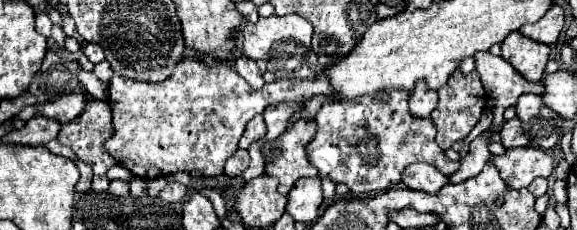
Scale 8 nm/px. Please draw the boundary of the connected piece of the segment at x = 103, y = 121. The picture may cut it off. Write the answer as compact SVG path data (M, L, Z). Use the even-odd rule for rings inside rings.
M87 94L87 106L85 106L85 110L79 114L79 118L63 124L61 130L59 130L59 136L57 136L57 140L63 146L69 146L75 152L77 160L83 160L83 162L91 164L91 168L93 168L93 190L95 192L105 192L107 190L109 180L107 180L105 172L115 164L115 160L109 154L103 152L103 142L111 136L111 130L113 130L111 108L107 106L105 100L97 100L91 94Z

